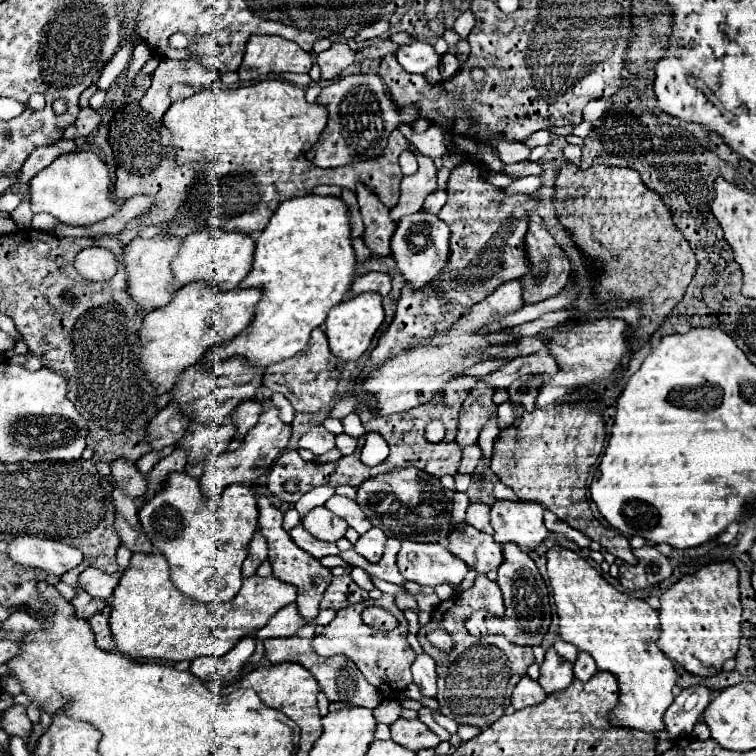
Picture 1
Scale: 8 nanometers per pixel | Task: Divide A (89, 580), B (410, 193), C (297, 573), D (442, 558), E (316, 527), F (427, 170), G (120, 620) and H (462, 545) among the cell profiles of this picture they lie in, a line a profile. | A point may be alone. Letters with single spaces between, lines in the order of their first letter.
A
B F
C
D
E
G
H

